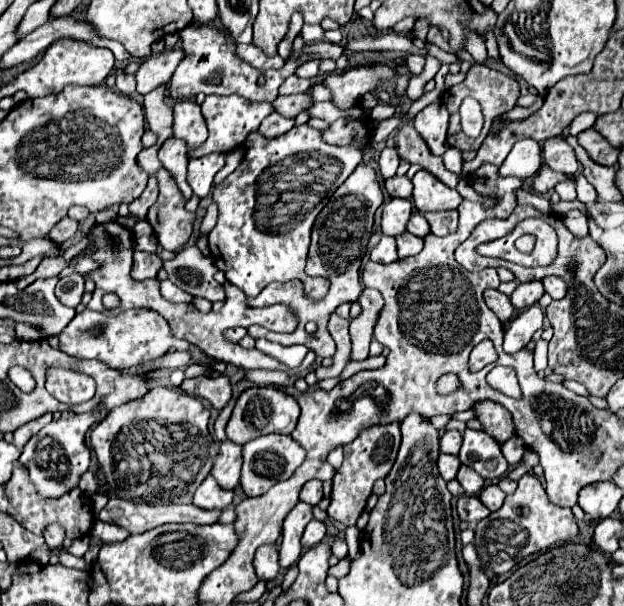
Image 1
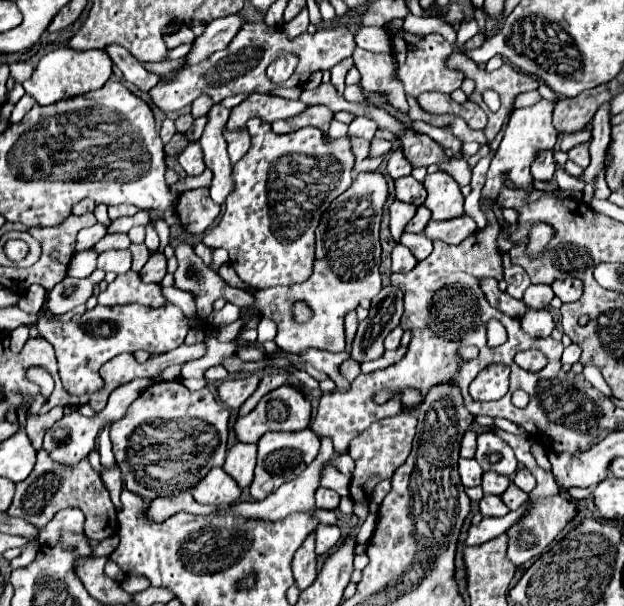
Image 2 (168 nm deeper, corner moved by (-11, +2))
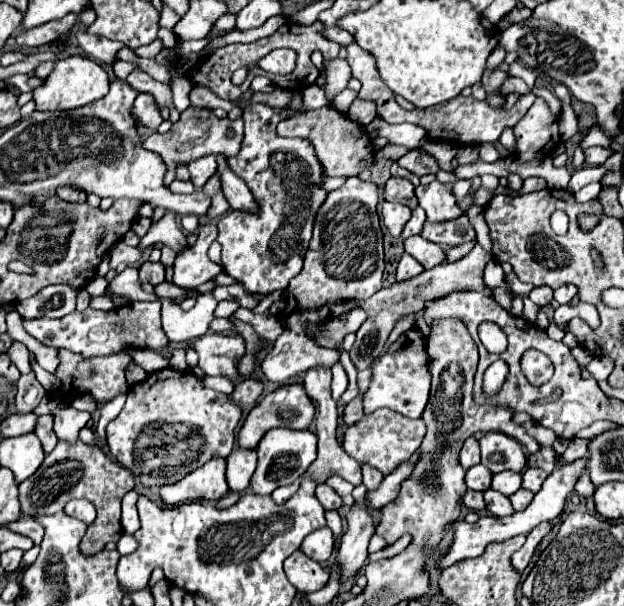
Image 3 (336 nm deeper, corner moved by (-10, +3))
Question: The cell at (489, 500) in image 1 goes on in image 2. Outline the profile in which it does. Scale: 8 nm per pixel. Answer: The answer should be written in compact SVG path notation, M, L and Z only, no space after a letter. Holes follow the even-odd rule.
M509 484L509 488L501 494L501 500L507 504L509 510L517 510L527 500L527 494L519 490L515 484Z

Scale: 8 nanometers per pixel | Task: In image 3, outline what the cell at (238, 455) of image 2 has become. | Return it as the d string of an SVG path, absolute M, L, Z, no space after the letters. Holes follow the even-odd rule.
M236 449L226 457L226 461L228 461L226 477L228 477L230 491L242 493L244 489L248 489L250 479L256 471L256 451Z

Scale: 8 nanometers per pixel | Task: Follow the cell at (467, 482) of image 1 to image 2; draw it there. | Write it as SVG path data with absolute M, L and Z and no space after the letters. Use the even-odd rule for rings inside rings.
M485 472L483 474L483 482L481 482L481 488L485 494L503 494L503 490L507 490L509 486L509 478L507 476L501 476L501 474L495 474L495 472Z

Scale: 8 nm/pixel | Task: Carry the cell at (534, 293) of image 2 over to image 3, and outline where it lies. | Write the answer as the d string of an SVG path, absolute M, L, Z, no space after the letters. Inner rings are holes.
M534 287L528 297L530 297L536 305L546 307L546 305L550 305L550 301L552 301L552 289L550 289L550 287Z

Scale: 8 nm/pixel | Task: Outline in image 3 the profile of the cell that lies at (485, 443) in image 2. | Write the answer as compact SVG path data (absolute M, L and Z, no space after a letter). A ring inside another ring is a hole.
M486 433L480 439L480 449L482 465L494 475L502 471L522 471L528 461L524 447L504 433Z

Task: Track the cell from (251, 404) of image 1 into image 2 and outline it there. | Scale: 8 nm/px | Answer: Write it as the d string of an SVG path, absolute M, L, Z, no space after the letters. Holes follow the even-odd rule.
M283 384L275 390L271 390L269 394L265 394L259 404L247 414L237 418L235 422L235 436L239 442L257 442L263 434L267 432L297 432L297 430L305 430L309 426L311 420L311 404L309 400L293 386Z

